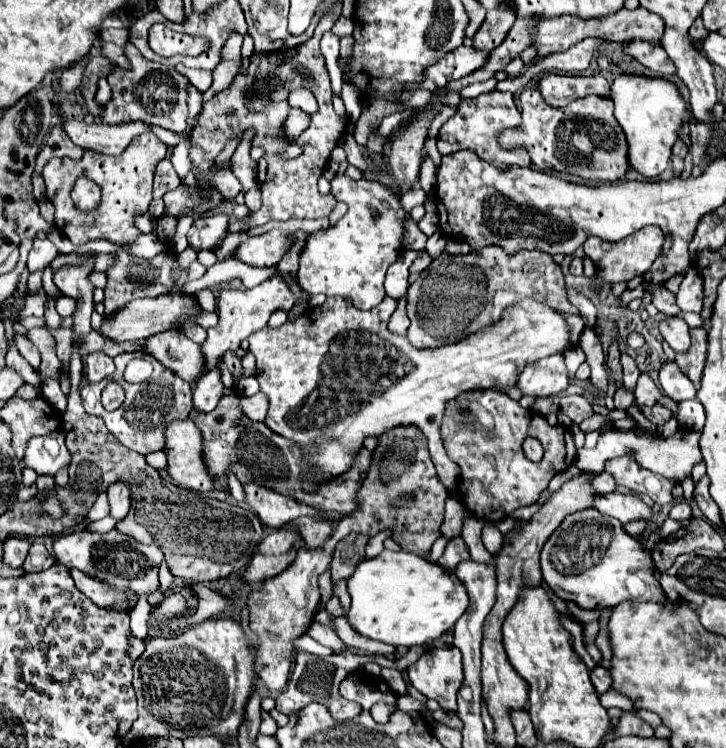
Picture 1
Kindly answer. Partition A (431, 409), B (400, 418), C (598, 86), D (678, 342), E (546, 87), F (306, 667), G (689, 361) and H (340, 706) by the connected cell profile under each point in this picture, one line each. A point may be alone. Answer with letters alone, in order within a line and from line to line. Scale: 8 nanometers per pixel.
A B
C E
D
F H
G

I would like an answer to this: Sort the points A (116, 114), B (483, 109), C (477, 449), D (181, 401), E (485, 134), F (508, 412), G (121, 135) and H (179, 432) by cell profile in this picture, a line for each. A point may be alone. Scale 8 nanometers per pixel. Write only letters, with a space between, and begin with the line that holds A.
A
B E
C F
D
G
H

